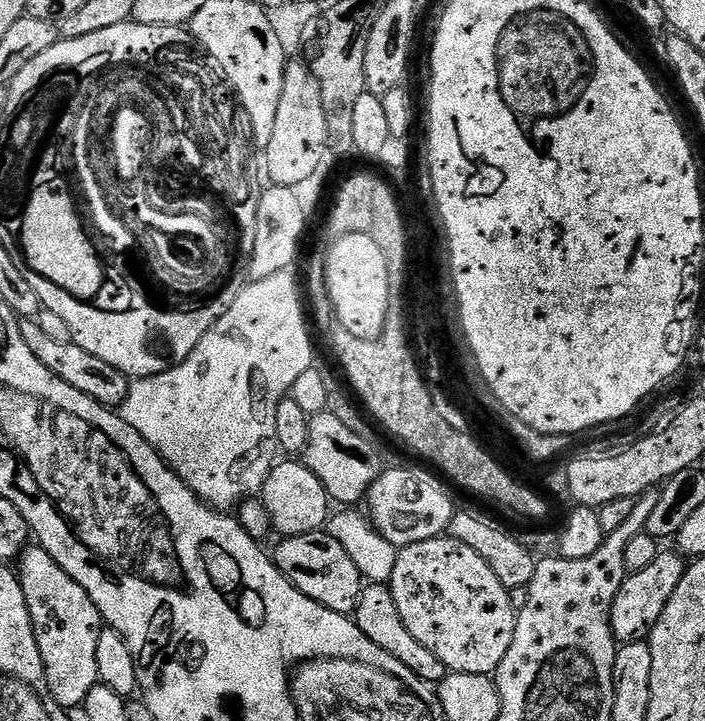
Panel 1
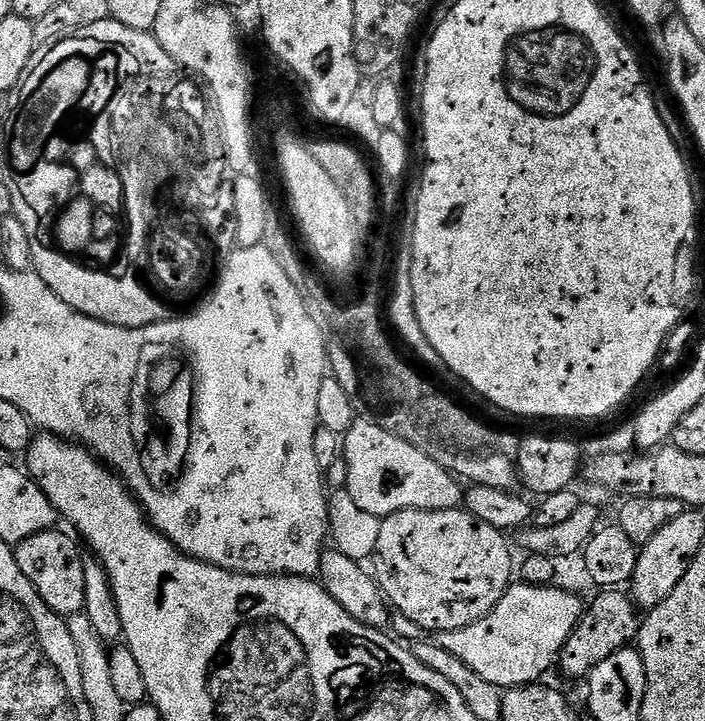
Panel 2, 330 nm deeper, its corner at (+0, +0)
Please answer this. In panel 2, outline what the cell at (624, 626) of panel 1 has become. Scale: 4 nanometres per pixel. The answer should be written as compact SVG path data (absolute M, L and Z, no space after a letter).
M600 590L597 596L587 601L580 620L574 626L570 638L562 646L558 657L558 668L568 676L587 677L588 672L602 658L610 658L614 650L631 645L637 639L641 617L629 593L624 590Z

